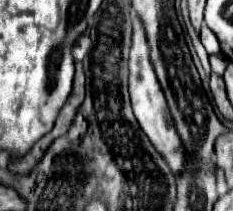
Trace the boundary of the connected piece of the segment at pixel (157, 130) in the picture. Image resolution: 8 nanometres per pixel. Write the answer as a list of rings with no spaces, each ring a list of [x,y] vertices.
[[[133,17],[133,47],[131,47],[131,59],[129,59],[129,93],[131,93],[133,111],[135,111],[137,121],[141,123],[141,129],[149,135],[149,139],[153,141],[157,151],[165,157],[169,167],[175,173],[181,173],[181,169],[185,167],[185,161],[187,161],[185,159],[185,149],[183,149],[183,143],[181,143],[181,139],[177,135],[173,119],[169,115],[165,95],[163,95],[163,91],[159,87],[159,81],[155,77],[155,71],[151,67],[149,45],[147,45],[145,31],[143,31],[143,25],[141,25],[139,17]]]

